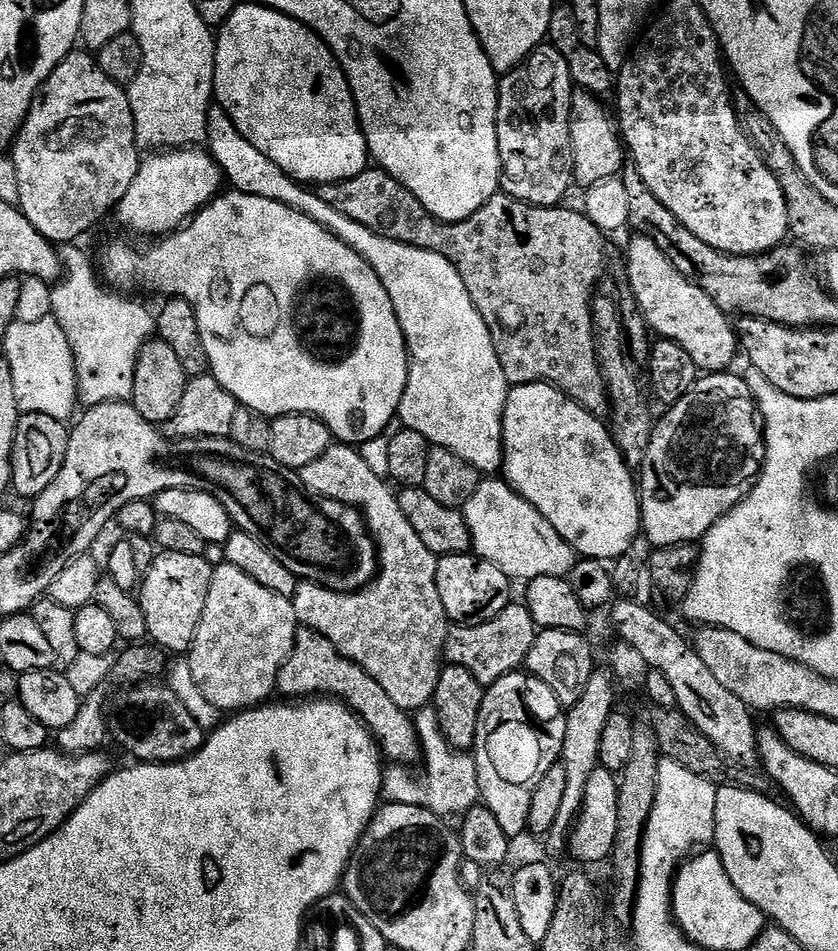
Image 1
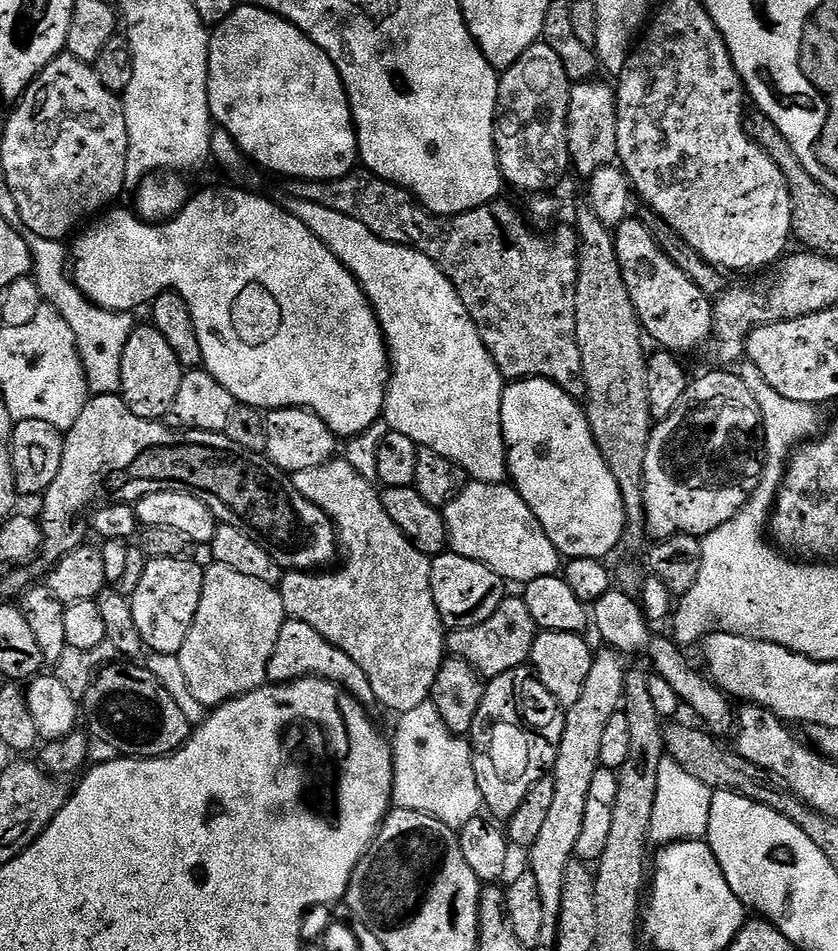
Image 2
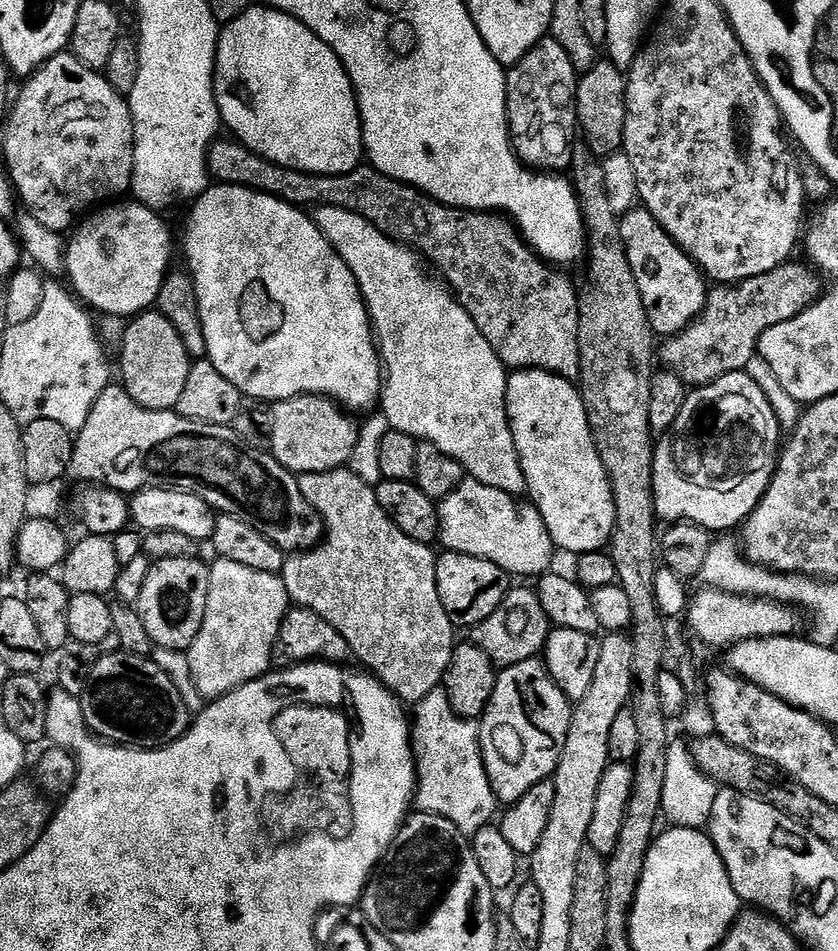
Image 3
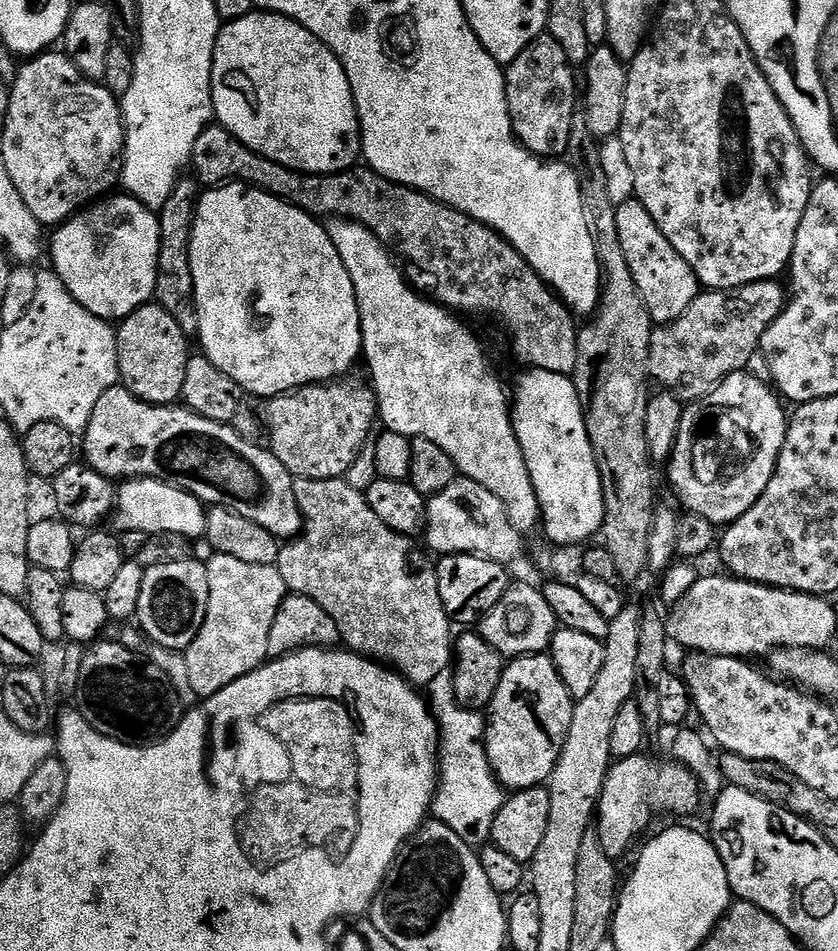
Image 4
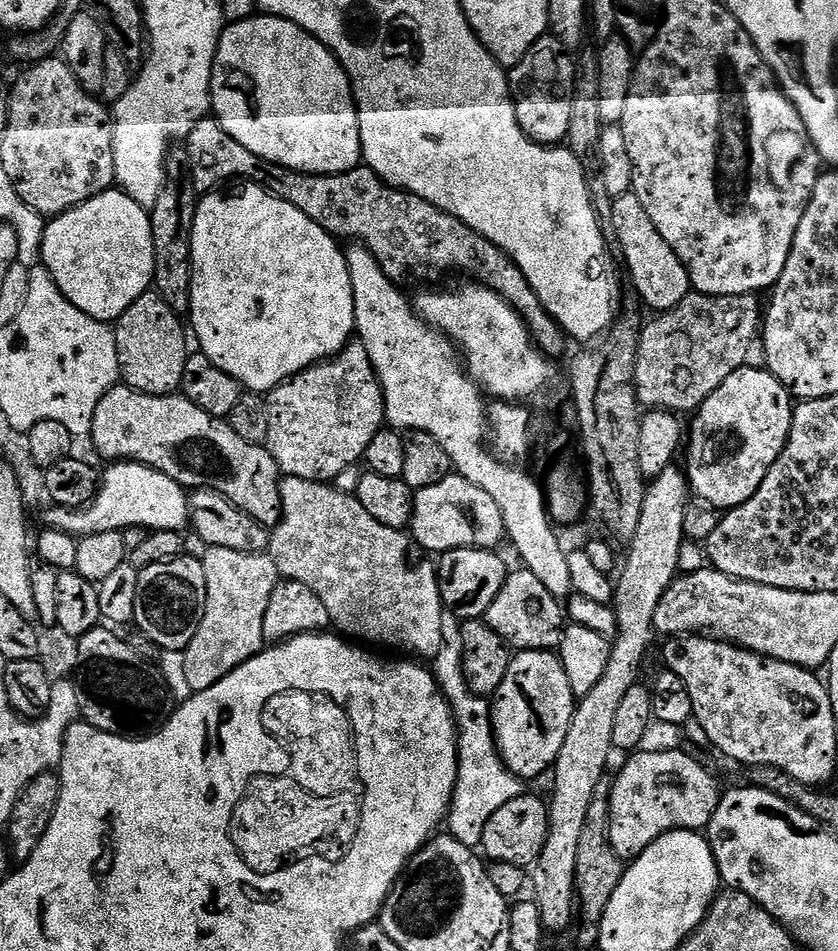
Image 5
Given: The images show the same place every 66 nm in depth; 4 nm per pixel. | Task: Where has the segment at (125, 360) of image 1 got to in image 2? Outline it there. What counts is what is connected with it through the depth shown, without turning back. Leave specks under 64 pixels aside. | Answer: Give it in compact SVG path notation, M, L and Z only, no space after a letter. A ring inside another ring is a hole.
M36 238L31 241L32 258L34 261L34 279L44 293L45 301L56 307L70 322L71 329L76 335L76 343L80 347L80 356L84 359L84 371L88 375L88 384L91 391L96 394L116 394L121 391L124 378L124 351L128 349L128 339L132 337L134 327L133 317L126 312L112 312L109 308L100 308L92 303L70 275L70 252L59 240Z

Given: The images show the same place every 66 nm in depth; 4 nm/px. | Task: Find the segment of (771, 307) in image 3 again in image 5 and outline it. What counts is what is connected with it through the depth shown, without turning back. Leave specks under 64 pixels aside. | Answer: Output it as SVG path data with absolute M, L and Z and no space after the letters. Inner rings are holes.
M691 291L678 306L668 312L659 313L640 329L640 341L636 351L636 365L632 384L636 388L636 399L641 409L663 410L677 414L695 413L696 409L730 378L739 368L745 367L746 350L758 338L762 328L762 304L755 295L751 296L707 296Z

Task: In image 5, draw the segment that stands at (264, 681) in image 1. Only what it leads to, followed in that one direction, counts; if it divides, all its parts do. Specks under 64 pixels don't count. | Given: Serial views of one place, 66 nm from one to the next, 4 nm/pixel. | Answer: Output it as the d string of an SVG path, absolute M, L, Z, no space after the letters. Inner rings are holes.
M209 548L204 558L206 570L206 610L198 634L182 653L184 680L192 692L201 692L226 678L238 666L254 658L265 647L262 618L270 594L274 594L278 573L274 562L263 552L239 552Z

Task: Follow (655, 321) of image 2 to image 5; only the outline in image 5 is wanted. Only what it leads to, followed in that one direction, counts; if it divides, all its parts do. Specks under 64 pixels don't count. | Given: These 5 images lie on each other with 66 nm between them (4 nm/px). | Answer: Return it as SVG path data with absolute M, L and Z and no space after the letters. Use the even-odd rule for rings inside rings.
M631 191L613 199L612 225L615 243L620 243L624 264L628 267L632 284L636 287L637 294L644 299L645 306L653 308L653 313L656 314L668 312L678 306L678 302L682 302L682 298L686 298L693 291L690 274L686 274L686 266L682 266L678 254L670 250L670 242L666 242L666 238L662 238L662 234L654 230L654 222L650 222L642 202L638 202L638 198Z

